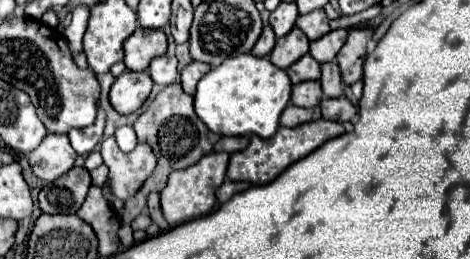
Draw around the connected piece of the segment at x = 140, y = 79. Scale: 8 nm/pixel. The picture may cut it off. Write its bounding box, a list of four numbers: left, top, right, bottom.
[110,70,152,114]

